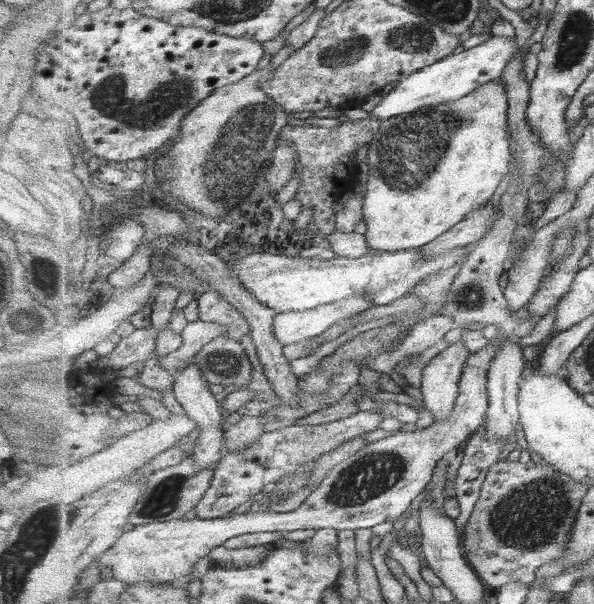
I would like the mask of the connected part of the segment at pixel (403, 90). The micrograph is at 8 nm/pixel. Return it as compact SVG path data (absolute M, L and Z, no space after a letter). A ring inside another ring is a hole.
M491 36L487 41L454 54L403 78L379 104L373 108L381 120L419 111L425 107L435 107L449 101L457 101L484 86L487 82L498 80L507 67L513 53L517 51L516 36Z

